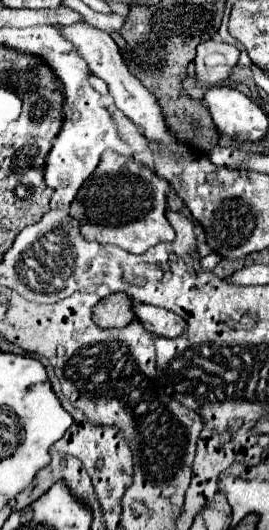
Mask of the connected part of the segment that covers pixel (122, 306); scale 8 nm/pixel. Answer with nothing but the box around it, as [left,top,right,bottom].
[93,294,133,328]

